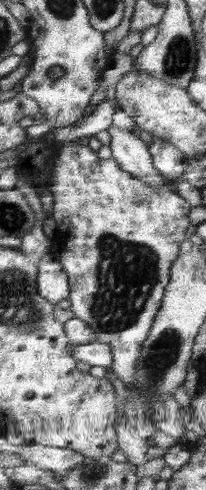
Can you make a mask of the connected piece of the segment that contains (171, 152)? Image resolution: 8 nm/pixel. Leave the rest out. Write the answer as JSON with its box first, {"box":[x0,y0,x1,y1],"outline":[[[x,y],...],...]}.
{"box":[150,138,189,181],"outline":[[[152,138],[150,153],[155,168],[170,181],[182,176],[186,172],[186,168],[188,168],[189,157],[172,144],[168,144],[166,140],[162,140],[162,138]]]}

